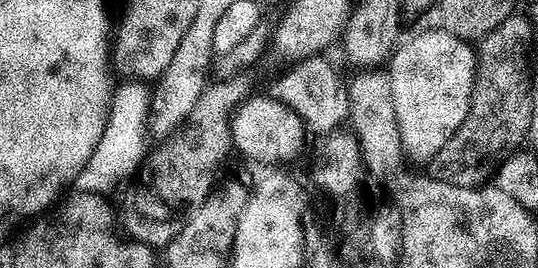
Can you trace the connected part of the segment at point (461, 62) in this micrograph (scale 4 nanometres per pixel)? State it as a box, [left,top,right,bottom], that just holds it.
[386,28,477,164]

